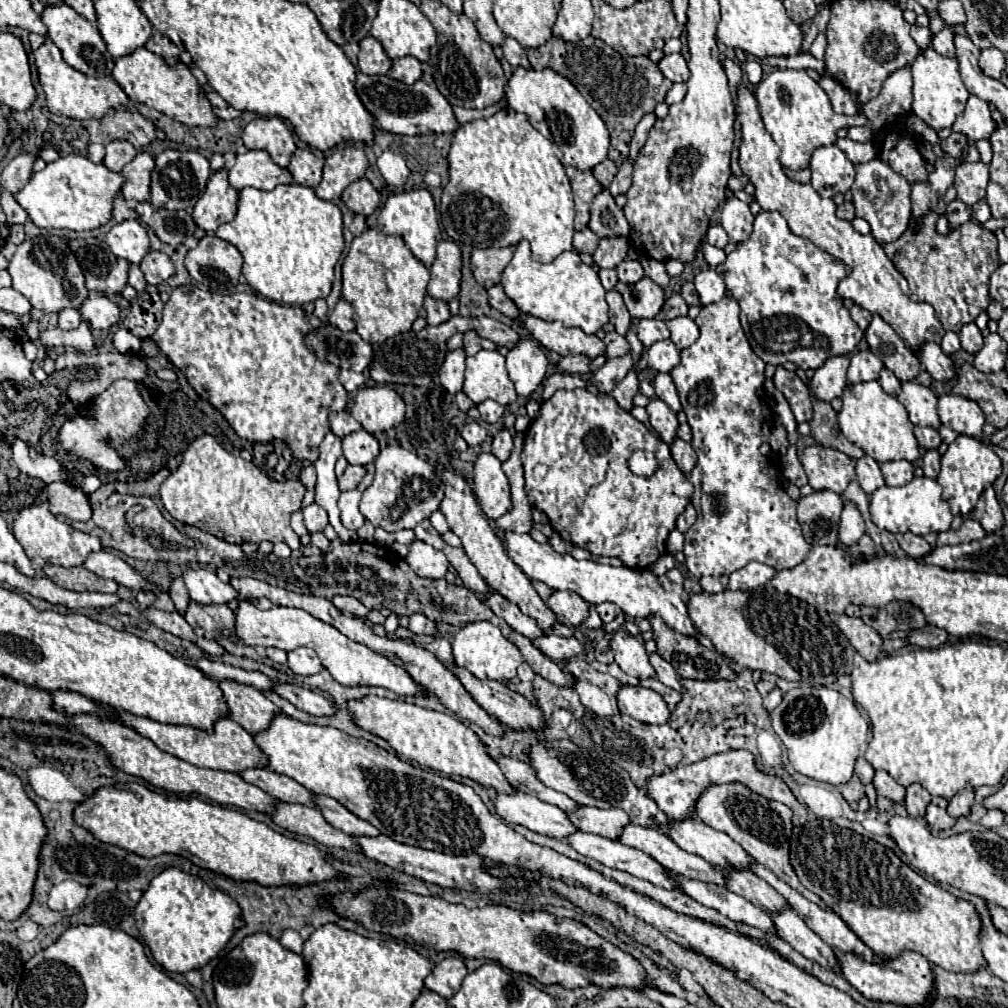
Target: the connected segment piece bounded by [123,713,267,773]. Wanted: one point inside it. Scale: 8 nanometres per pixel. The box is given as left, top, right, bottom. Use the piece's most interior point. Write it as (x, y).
(229, 748)

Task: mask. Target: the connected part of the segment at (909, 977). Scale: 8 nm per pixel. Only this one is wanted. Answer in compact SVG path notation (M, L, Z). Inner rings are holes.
M903 951L899 959L885 959L885 965L873 965L873 963L863 963L857 955L843 953L839 957L843 977L869 1001L877 1003L893 1003L893 1005L903 1005L903 1007L927 1007L931 1003L933 995L933 965L919 953L913 951Z

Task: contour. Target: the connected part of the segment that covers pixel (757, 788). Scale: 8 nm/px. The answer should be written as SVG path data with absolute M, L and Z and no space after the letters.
M729 749L729 751L723 751L723 753L715 753L715 755L711 755L703 761L677 767L673 771L665 773L665 775L649 779L645 791L659 805L659 809L665 811L673 821L683 821L683 819L689 819L695 813L695 803L709 785L723 785L723 783L741 783L741 785L745 785L747 789L751 789L753 793L757 793L765 799L779 801L779 803L787 805L793 811L793 823L795 825L803 825L807 821L807 807L803 807L795 799L795 795L789 791L789 787L779 777L759 773L757 767L755 767L753 755L745 749Z

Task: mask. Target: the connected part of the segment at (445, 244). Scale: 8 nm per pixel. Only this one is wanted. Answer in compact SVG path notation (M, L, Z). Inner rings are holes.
M439 241L437 259L431 265L431 281L427 295L441 301L451 301L459 295L461 251L453 241Z

